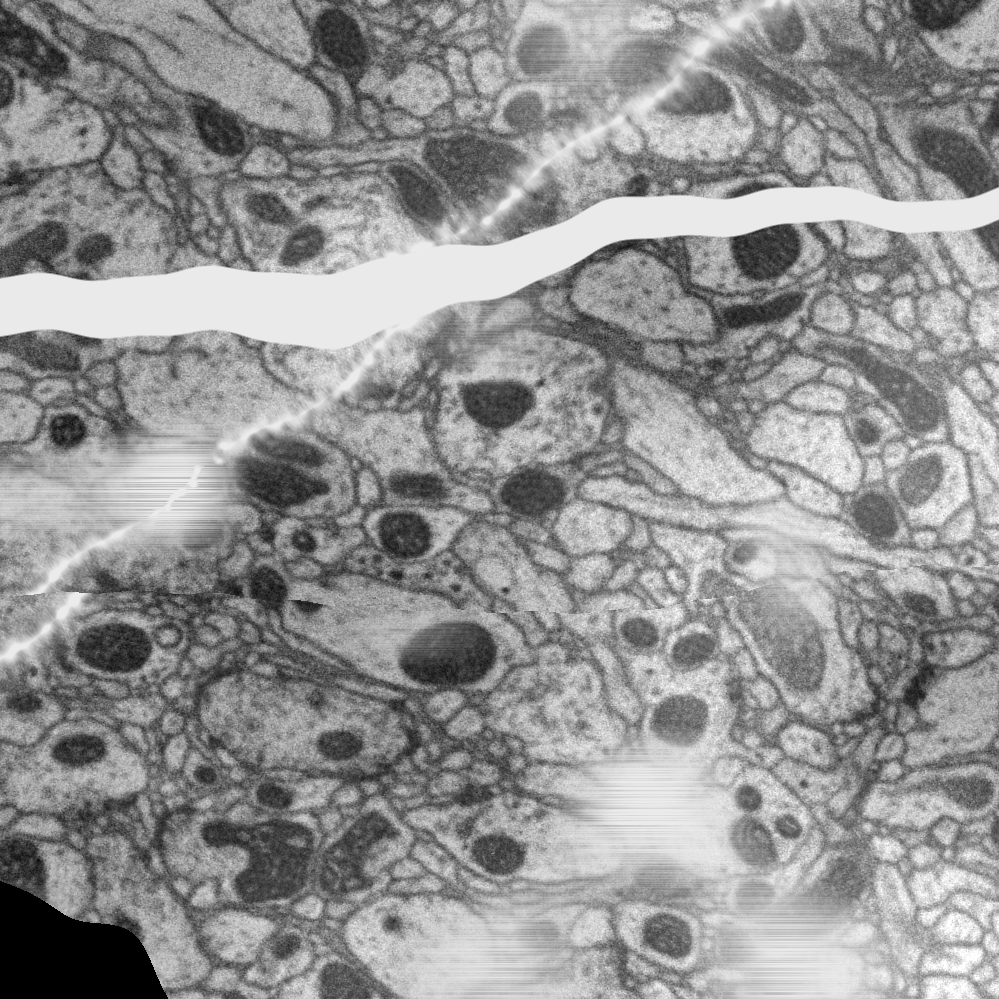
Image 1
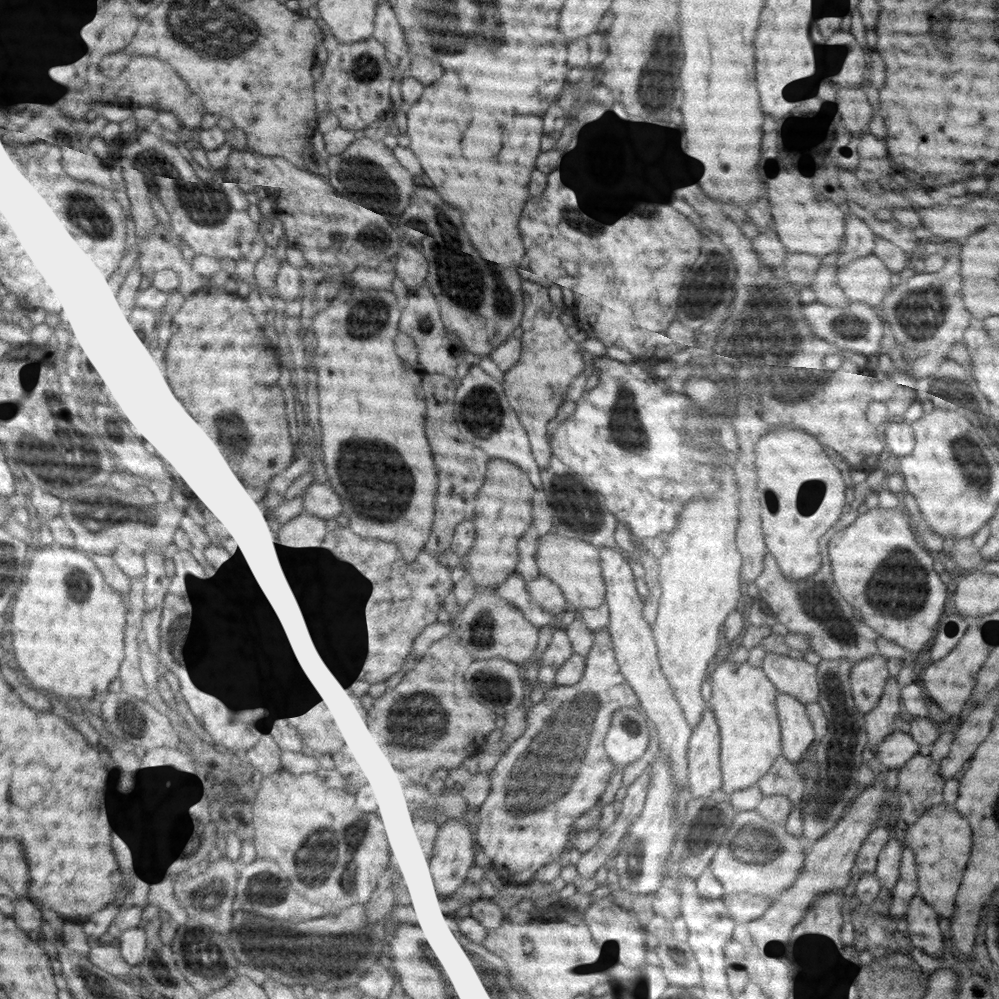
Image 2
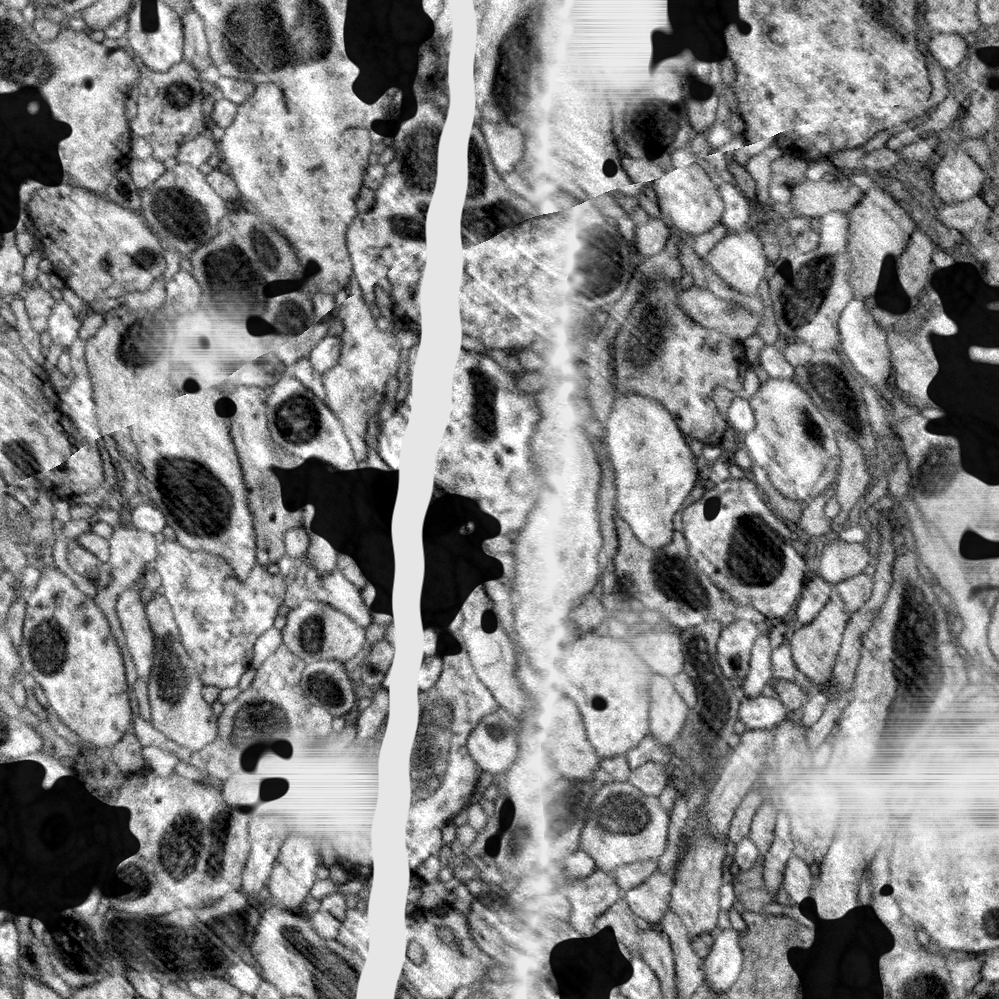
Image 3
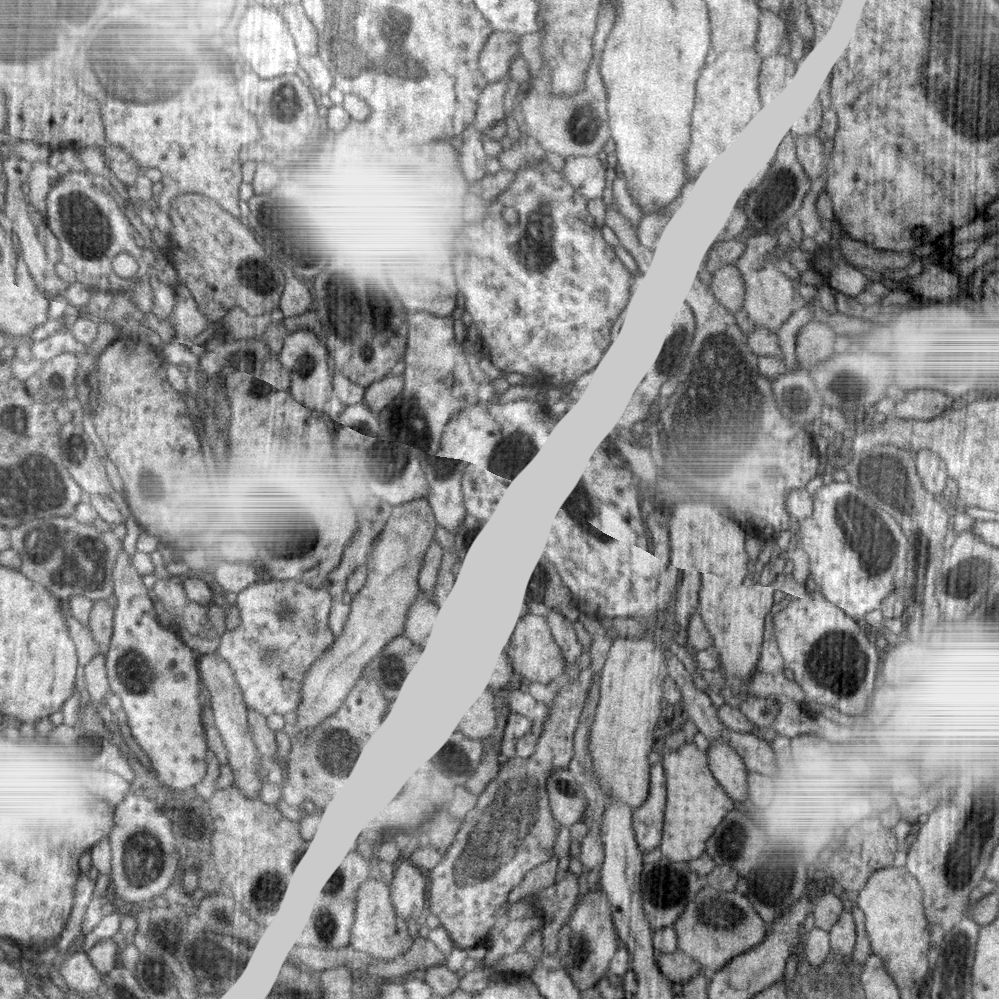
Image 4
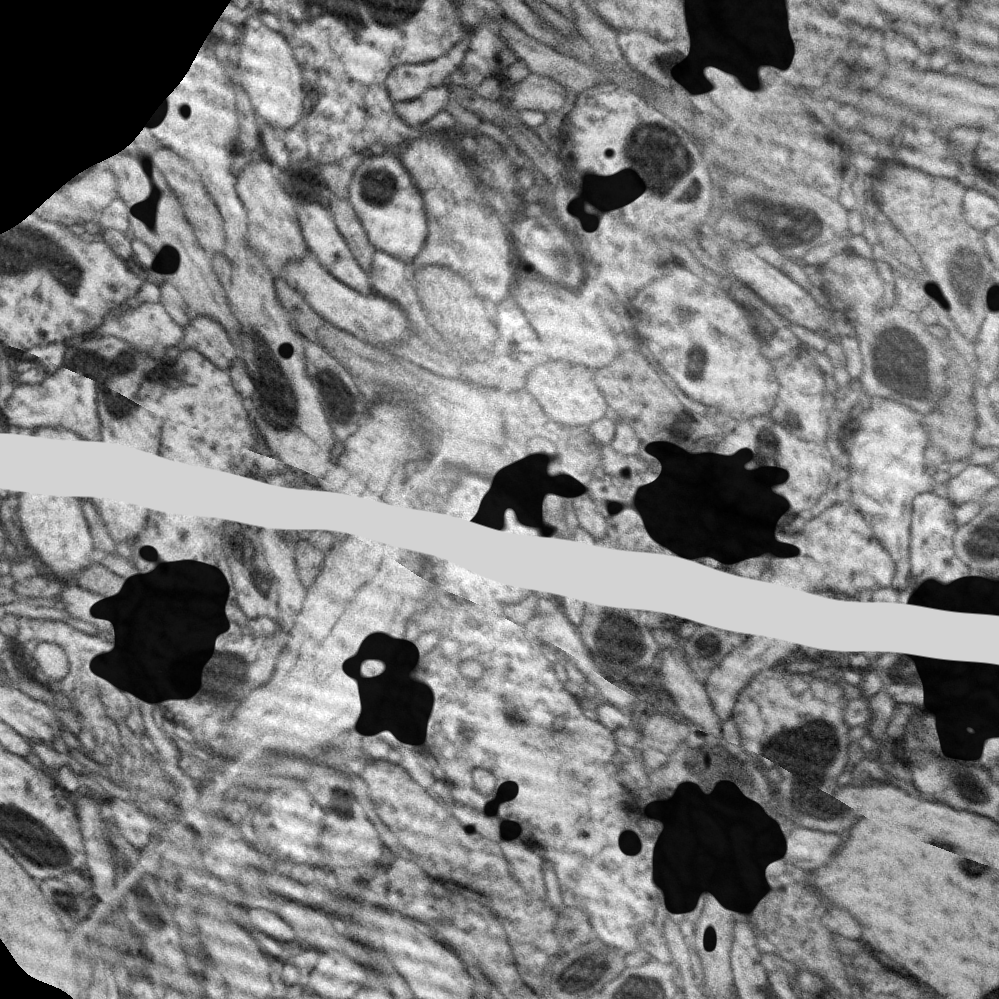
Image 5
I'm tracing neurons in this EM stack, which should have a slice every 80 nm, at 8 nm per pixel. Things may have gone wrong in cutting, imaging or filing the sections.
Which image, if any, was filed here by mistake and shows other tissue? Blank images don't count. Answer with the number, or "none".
5

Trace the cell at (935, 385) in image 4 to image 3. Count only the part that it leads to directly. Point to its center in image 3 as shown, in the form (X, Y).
(879, 227)

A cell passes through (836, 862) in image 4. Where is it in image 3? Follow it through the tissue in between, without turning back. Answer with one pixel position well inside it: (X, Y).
(795, 758)

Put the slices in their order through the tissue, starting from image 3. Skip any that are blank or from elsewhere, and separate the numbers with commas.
3, 2, 1, 4

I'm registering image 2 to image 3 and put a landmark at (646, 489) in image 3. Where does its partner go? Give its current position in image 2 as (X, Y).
(791, 512)

